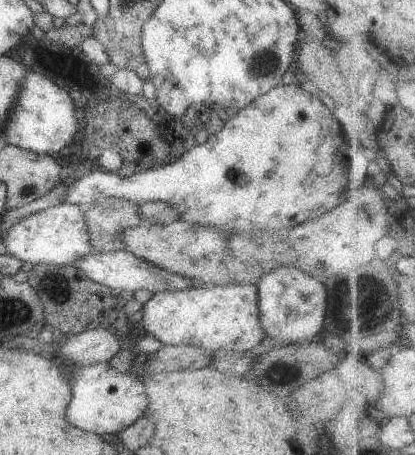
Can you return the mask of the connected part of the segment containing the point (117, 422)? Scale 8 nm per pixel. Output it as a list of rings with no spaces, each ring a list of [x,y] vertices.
[[[107,362],[65,367],[71,387],[71,399],[65,410],[70,425],[96,435],[114,435],[145,413],[147,395],[141,377],[135,372],[120,373]]]

